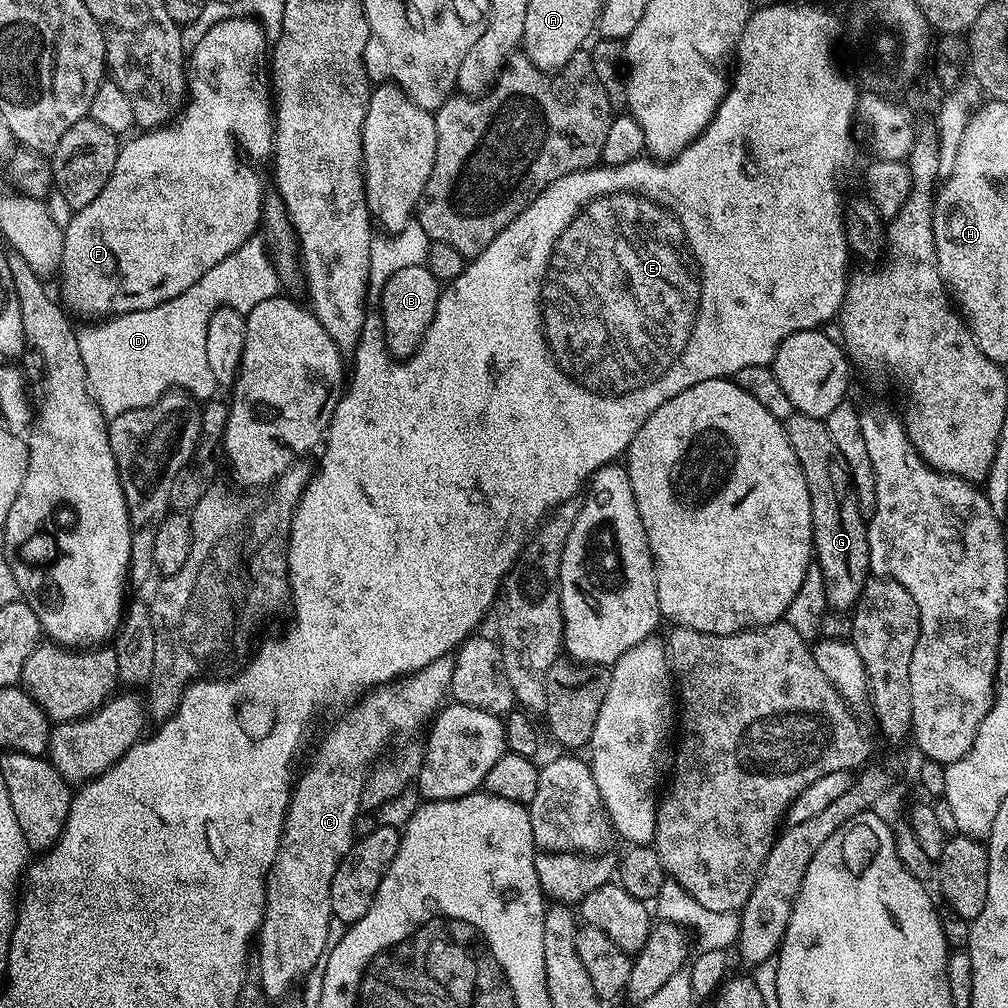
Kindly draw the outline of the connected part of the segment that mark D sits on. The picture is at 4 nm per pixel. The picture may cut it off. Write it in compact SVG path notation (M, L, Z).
M263 235L250 237L234 254L222 258L214 270L206 270L190 290L182 290L178 298L170 298L170 302L162 302L153 308L127 312L121 316L109 316L99 323L88 322L83 329L77 331L78 354L82 354L82 366L86 370L88 391L96 400L105 418L118 414L126 414L126 410L138 410L158 402L162 394L173 390L183 390L200 402L207 402L217 395L218 385L214 373L210 370L210 362L206 362L206 326L210 314L219 308L233 308L247 314L258 306L258 302L266 302L266 298L277 295L281 291L282 277L276 272L276 265L268 251Z

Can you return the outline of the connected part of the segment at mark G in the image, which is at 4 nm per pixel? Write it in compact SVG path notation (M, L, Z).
M793 411L783 425L790 446L794 446L794 454L798 454L810 490L814 563L822 570L822 582L826 582L829 609L847 613L855 609L870 579L868 525L852 489L852 475L848 473L846 458L842 458L838 446L834 446L834 438L830 438L828 425L821 417Z

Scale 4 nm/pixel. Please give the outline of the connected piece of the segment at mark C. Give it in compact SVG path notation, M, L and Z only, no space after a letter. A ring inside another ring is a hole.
M447 655L438 658L434 662L430 662L430 666L426 666L421 672L414 672L411 676L405 676L401 679L393 680L390 684L382 684L380 687L372 689L367 696L351 705L351 707L341 715L345 716L329 730L328 737L321 742L320 749L316 752L316 765L314 765L301 780L299 777L299 780L295 783L292 792L292 801L288 804L288 817L284 820L284 837L280 843L280 852L276 856L276 865L272 868L272 874L268 882L268 906L264 911L264 921L260 924L258 933L258 944L260 940L260 980L258 980L258 987L264 991L269 1001L276 1002L276 1000L282 999L295 984L297 987L307 976L308 972L311 971L314 964L324 956L323 951L326 947L326 936L329 933L330 922L333 918L332 911L330 910L330 882L334 882L334 870L338 870L342 858L346 858L346 854L352 849L353 844L355 844L358 839L358 821L362 815L360 803L364 797L364 787L368 785L368 778L374 771L374 765L372 765L372 763L374 763L395 740L400 740L403 736L414 735L420 727L423 729L441 708L445 707L446 701L449 699L452 691L453 678L454 659L451 655Z

